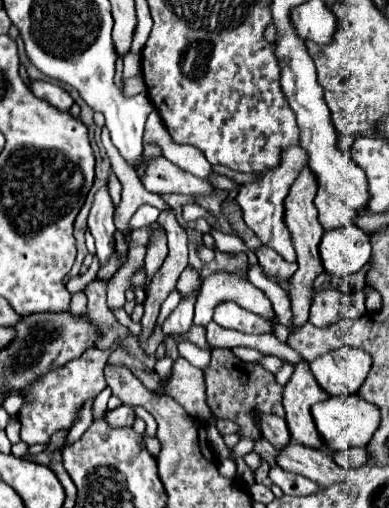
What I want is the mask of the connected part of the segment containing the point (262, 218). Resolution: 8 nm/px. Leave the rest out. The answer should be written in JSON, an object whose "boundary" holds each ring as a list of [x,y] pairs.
{"boundary":[[[301,146],[283,148],[281,162],[277,164],[277,168],[257,172],[257,180],[251,184],[241,184],[241,190],[237,194],[237,202],[243,210],[245,224],[255,232],[263,246],[273,248],[285,262],[295,262],[295,252],[289,244],[289,232],[285,232],[283,224],[283,200],[289,192],[289,184],[293,184],[293,180],[297,178],[297,168],[301,168],[301,164],[305,164],[305,152]]]}

